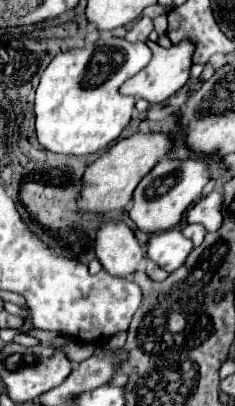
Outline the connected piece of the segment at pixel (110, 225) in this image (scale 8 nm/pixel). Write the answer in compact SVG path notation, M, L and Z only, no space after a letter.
M108 221L98 227L96 257L110 275L128 277L140 265L144 253L124 221Z

